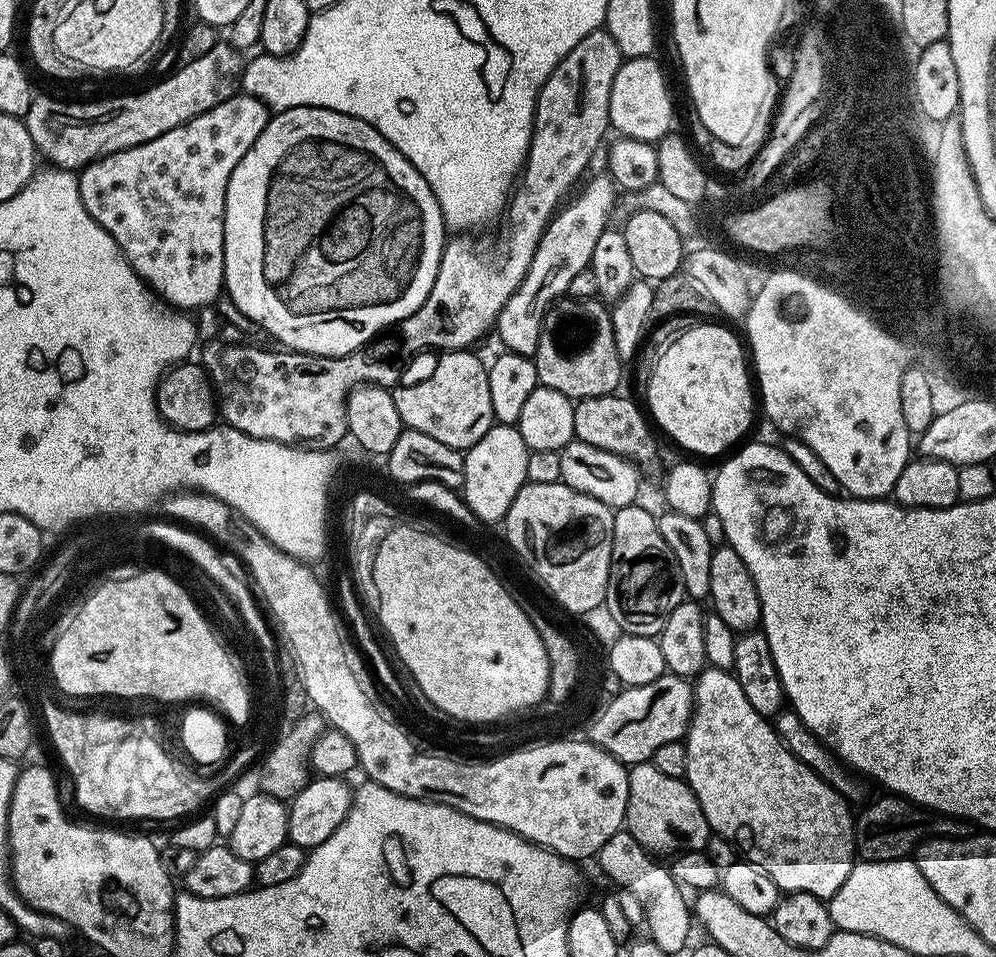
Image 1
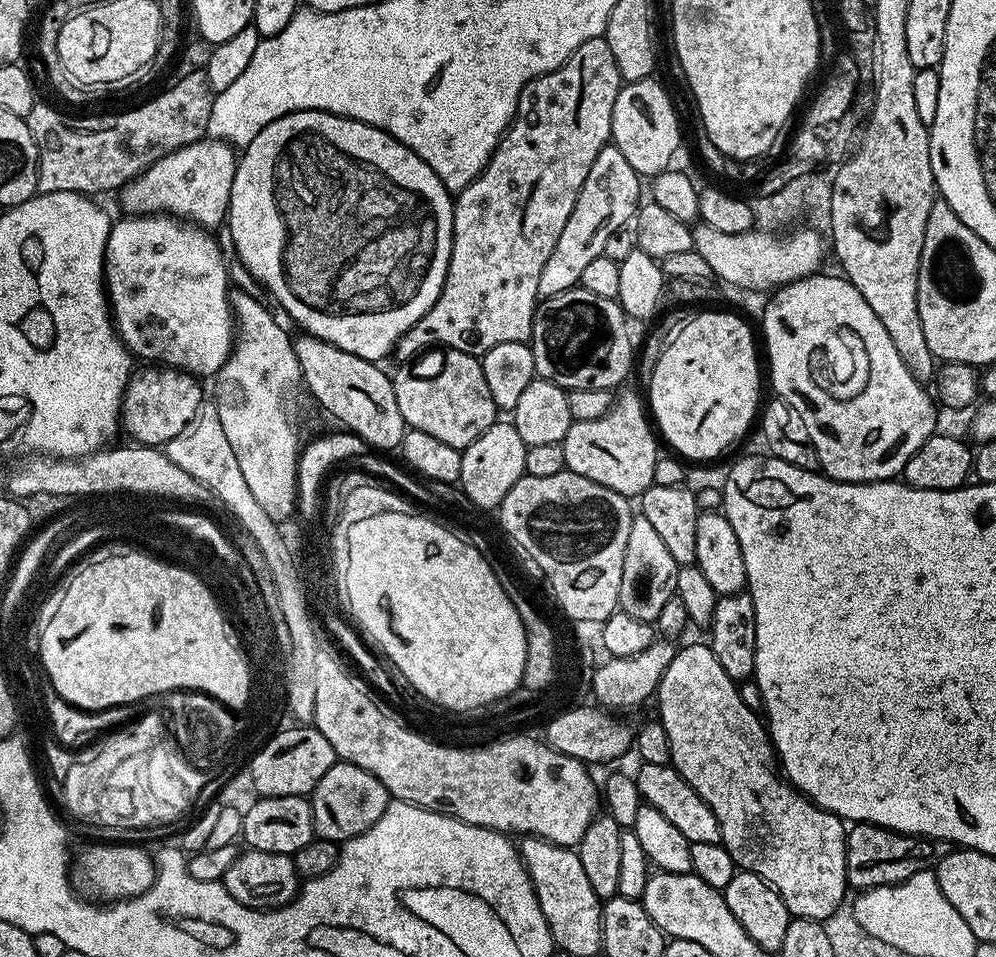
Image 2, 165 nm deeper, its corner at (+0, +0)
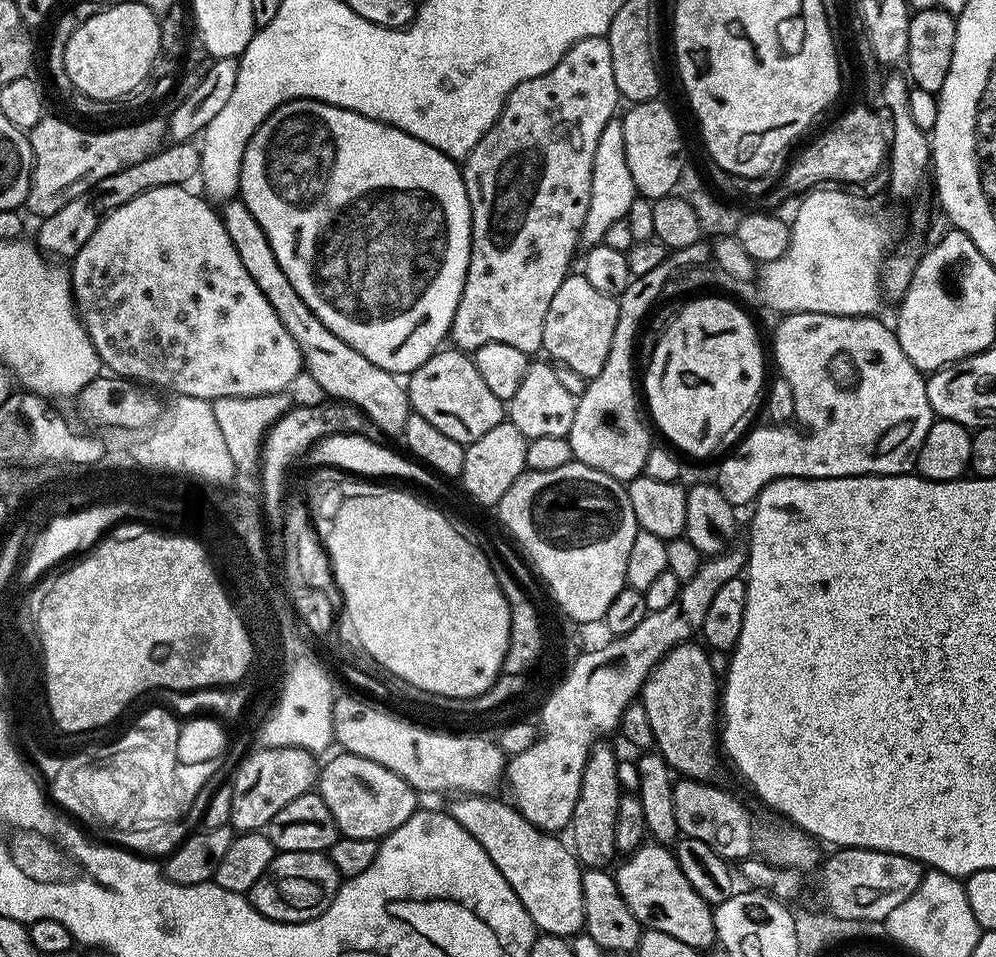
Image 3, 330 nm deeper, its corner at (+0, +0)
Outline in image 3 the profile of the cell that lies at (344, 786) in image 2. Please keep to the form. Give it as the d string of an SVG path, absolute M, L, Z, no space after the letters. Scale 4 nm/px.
M341 751L340 756L336 756L328 765L321 767L318 772L318 791L321 798L326 802L326 806L330 806L330 814L334 814L334 822L336 823L336 831L340 836L349 836L350 838L370 838L371 840L380 842L384 839L391 837L394 830L398 830L398 826L402 826L402 822L406 822L406 818L413 816L418 811L418 793L416 789L410 787L407 782L402 778L398 778L398 774L394 774L394 770L386 770L386 766L378 766L378 762L370 762L370 758L362 758L361 756L355 756L346 751Z

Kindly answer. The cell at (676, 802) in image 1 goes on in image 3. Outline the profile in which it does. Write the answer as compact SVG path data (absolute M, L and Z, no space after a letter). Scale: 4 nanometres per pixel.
M680 778L672 785L674 790L674 818L678 818L678 826L684 836L698 838L698 842L706 842L710 850L714 850L722 859L729 862L743 862L753 855L752 847L757 847L758 836L752 829L752 816L748 808L736 796L731 796L724 788L715 788L715 783L691 778Z

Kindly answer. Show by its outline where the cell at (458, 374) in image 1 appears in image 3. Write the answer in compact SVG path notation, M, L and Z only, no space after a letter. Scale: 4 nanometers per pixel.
M438 350L407 377L408 403L415 415L426 418L426 422L454 438L454 442L467 446L482 438L482 434L494 430L494 426L505 423L506 404L487 388L482 374L478 374L475 359L469 353L444 351Z

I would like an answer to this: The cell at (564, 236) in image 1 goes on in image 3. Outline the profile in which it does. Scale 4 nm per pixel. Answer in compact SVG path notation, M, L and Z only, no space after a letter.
M613 118L606 122L602 134L598 138L598 146L594 149L594 166L590 182L590 206L586 210L586 218L580 231L581 249L587 250L604 242L606 230L614 226L614 222L627 217L630 206L638 199L634 186L634 178L630 174L630 166L626 162L626 134L623 119Z

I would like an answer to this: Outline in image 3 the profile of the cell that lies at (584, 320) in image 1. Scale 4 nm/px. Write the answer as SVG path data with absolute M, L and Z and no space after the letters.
M569 274L550 301L550 310L546 310L543 351L549 352L556 364L565 364L577 374L586 378L597 376L602 374L602 366L606 366L610 342L614 342L614 326L618 326L617 297L594 290L583 274Z

